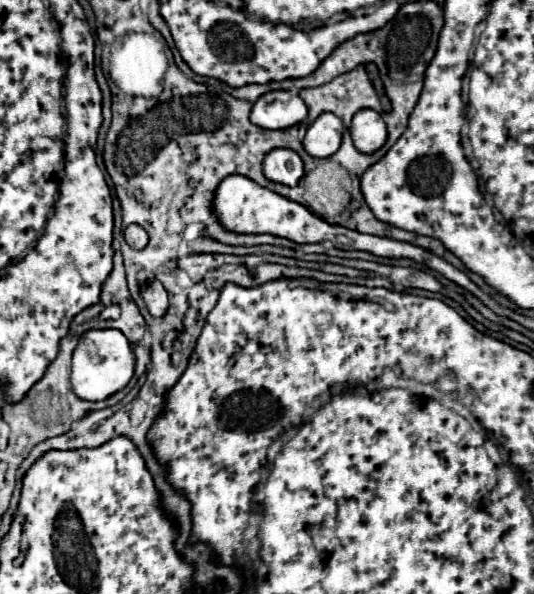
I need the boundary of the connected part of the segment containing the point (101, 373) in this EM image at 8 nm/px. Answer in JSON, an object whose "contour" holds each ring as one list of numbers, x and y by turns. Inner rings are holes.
{"contour":[[88,330,86,334,82,334,74,350,70,374,72,388,76,396,82,400,106,400,130,382,130,378,134,376,134,362,136,358,132,344,120,330]]}

